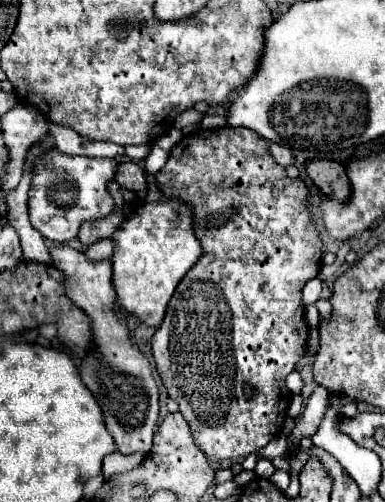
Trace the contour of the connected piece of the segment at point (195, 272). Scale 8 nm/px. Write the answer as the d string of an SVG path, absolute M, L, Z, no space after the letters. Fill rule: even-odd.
M196 127L194 131L186 133L170 151L170 157L164 165L164 169L156 175L158 187L162 189L164 197L170 199L180 199L192 209L192 219L194 219L194 231L196 237L202 245L202 257L196 261L196 265L188 271L186 277L178 283L168 309L166 317L160 325L160 329L152 337L152 353L156 359L158 373L168 389L168 395L180 405L180 413L188 421L192 429L192 437L196 445L204 451L206 457L220 461L220 459L234 459L234 457L248 457L252 451L262 449L272 437L282 433L284 421L286 421L286 411L290 405L290 391L286 389L286 377L290 371L294 371L296 361L306 353L306 343L308 343L308 323L304 317L304 303L302 303L302 287L314 279L320 273L320 251L322 251L322 239L312 223L312 215L306 207L308 193L310 189L302 179L292 179L286 175L284 167L274 161L274 157L268 151L268 143L262 141L262 137L256 131L250 129L232 129L232 127L222 127L222 129L204 129ZM250 385L254 389L254 395L250 399L244 397L244 387Z

